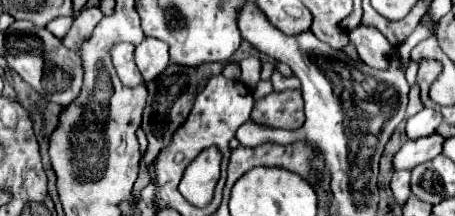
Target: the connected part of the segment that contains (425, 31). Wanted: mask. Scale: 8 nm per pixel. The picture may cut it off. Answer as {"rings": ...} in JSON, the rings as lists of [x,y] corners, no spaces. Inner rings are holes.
{"rings":[[[420,21],[418,23],[418,27],[416,27],[416,31],[398,47],[398,51],[400,51],[400,55],[402,55],[402,61],[404,61],[404,67],[408,67],[408,61],[410,61],[410,51],[420,43],[420,41],[424,41],[426,37],[430,37],[434,31],[432,31],[432,27],[430,27],[430,23],[426,23],[426,21]]]}

